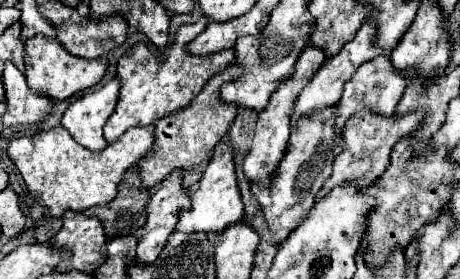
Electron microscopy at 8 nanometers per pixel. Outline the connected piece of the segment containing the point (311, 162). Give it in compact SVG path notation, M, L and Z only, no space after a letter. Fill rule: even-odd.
M332 107L322 109L320 113L316 113L316 117L304 117L304 121L300 121L300 125L292 129L284 161L276 167L276 173L268 177L268 185L252 185L252 193L262 205L274 243L284 241L290 231L296 229L308 215L318 189L332 173L332 161L336 159L336 153L344 149L344 137L340 137L340 133L332 129L332 117L336 117L336 113L332 113Z

